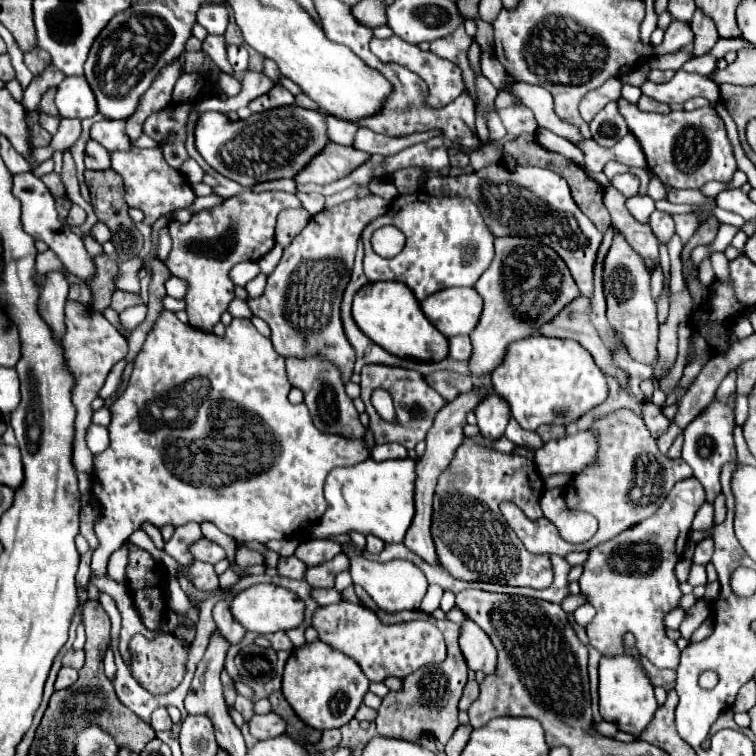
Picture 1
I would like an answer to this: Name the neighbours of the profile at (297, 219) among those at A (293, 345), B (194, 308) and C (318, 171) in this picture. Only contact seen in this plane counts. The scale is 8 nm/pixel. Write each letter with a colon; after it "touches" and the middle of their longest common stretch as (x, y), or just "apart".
A: touches (299, 232)
B: touches (277, 216)
C: apart

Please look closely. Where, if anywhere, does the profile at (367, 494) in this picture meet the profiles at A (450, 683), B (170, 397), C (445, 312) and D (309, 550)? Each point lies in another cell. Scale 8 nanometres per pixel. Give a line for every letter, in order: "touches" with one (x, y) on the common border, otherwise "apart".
A: apart
B: touches (323, 488)
C: apart
D: touches (317, 538)

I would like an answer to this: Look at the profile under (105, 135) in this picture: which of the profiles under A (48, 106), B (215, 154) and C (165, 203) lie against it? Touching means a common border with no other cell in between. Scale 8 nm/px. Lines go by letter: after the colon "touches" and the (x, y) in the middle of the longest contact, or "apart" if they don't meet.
A: apart
B: apart
C: touches (121, 150)

